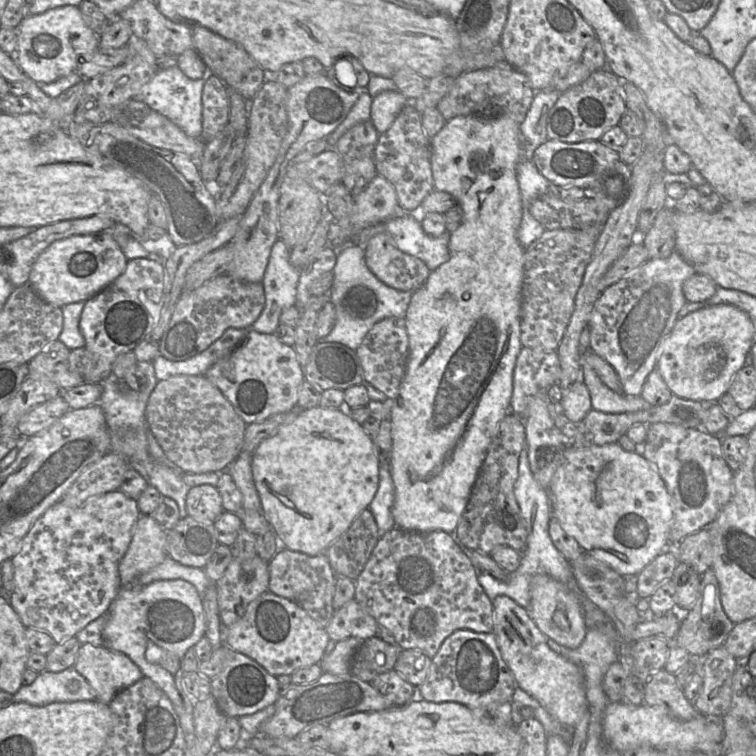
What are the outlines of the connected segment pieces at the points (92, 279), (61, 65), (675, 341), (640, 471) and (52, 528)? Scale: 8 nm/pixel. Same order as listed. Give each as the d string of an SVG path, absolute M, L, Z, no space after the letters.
M111 234L73 235L51 243L34 261L29 285L48 303L62 307L87 301L110 285L126 268L128 259Z
M72 5L52 8L41 14L26 15L14 30L17 36L15 63L35 82L51 83L75 72L79 61L90 60L100 45L100 35L86 25L78 7Z
M730 304L701 308L679 317L663 343L657 369L673 395L704 402L717 402L728 392L732 378L746 363L755 339L750 317Z
M607 443L604 445L593 445L586 448L577 448L567 445L564 451L563 461L555 471L551 484L551 511L565 532L574 537L583 549L583 553L588 553L595 559L605 563L621 575L637 575L647 564L649 564L662 551L668 551L669 533L673 520L673 509L670 495L664 481L658 473L656 466L648 461L643 455L636 452L625 451L617 443Z
M119 490L76 507L63 503L49 507L11 559L14 590L9 602L23 625L46 631L58 644L106 614L121 589L119 564L140 515L136 501Z

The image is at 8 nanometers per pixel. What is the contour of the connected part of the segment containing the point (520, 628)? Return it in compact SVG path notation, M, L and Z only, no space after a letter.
M498 595L492 605L493 634L517 686L535 698L561 724L575 728L588 709L585 681L580 667L547 645L545 635L533 622L528 611L513 599Z

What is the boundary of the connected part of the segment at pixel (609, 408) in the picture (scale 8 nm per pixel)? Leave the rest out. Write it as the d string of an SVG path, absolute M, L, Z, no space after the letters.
M583 359L581 360L581 365L582 382L589 391L593 410L606 413L625 413L653 407L641 395L632 396L614 392L601 381L593 368Z

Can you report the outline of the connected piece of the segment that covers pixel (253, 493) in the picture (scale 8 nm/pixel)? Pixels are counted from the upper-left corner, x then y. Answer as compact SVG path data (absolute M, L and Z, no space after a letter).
M241 451L227 468L243 497L243 509L261 510L261 501L252 473L252 454Z

